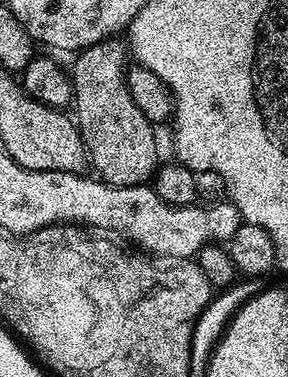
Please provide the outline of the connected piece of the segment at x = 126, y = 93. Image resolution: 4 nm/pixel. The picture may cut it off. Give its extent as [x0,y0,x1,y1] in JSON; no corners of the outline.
[70,37,161,187]

